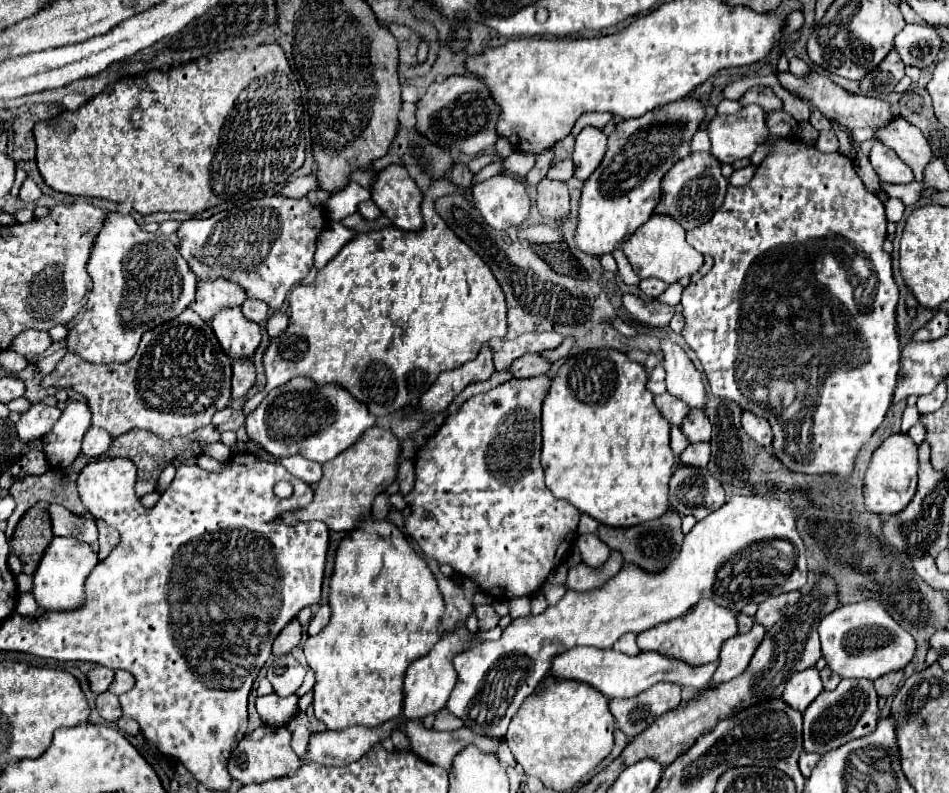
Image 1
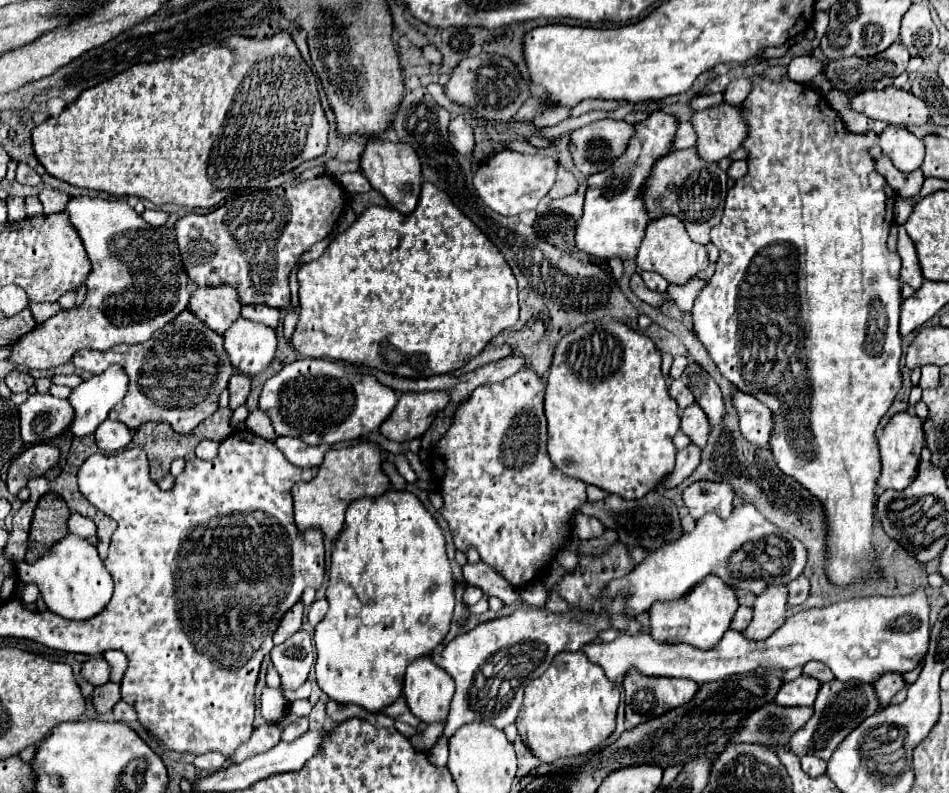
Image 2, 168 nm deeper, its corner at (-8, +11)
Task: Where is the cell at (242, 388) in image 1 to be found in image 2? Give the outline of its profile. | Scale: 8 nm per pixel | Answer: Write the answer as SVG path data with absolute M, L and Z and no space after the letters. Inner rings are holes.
M233 374L229 378L229 408L235 410L239 408L241 404L245 404L247 396L249 396L249 390L251 390L251 378L249 376L241 376L241 374Z

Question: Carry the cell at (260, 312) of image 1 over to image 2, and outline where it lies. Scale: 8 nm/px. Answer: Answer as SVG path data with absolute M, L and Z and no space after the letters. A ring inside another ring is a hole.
M257 304L257 306L243 306L241 308L241 316L251 320L251 322L261 322L269 328L277 328L279 324L279 318L281 318L281 310L277 308L269 308L269 306L263 306L263 304Z

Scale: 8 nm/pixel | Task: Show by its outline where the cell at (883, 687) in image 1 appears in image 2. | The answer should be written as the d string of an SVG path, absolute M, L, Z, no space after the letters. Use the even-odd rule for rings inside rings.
M885 674L885 676L881 676L879 680L873 682L873 688L875 688L877 698L879 698L879 704L881 704L881 708L883 708L883 706L891 704L891 698L893 698L901 688L905 688L905 682L903 682L901 674Z

